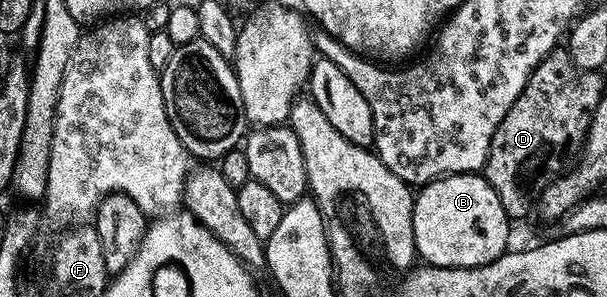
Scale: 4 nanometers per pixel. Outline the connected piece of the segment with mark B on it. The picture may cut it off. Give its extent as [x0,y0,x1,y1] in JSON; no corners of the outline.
[414,173,511,267]

